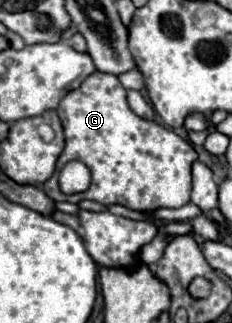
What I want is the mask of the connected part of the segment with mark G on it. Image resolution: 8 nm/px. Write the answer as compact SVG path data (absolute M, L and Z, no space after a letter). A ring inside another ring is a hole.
M94 72L80 88L62 98L56 112L66 134L66 148L58 158L54 176L44 184L44 192L54 202L80 202L88 198L104 206L122 204L140 212L154 208L180 208L190 202L190 168L194 160L198 160L196 150L170 128L134 114L126 102L126 90L114 74ZM70 160L82 160L90 166L92 184L86 192L68 196L58 186L58 174Z

